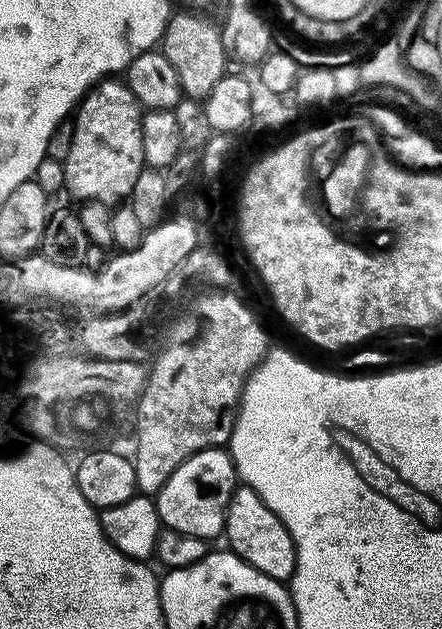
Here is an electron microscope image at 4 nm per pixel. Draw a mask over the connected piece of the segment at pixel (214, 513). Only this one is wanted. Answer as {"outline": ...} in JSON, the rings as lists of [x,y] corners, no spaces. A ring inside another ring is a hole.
{"outline":[[[225,447],[205,448],[192,454],[164,482],[158,491],[156,503],[158,517],[163,525],[185,536],[198,536],[210,542],[213,536],[221,537],[226,526],[226,508],[236,487],[234,459]]]}

